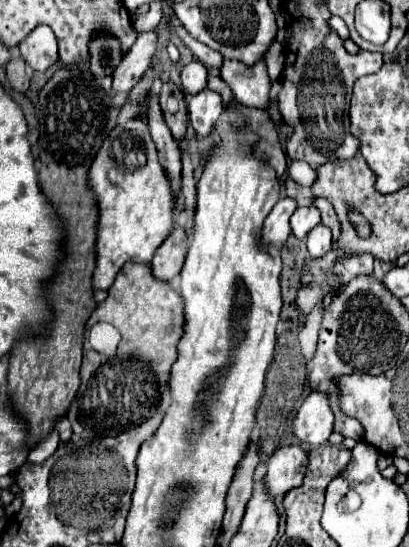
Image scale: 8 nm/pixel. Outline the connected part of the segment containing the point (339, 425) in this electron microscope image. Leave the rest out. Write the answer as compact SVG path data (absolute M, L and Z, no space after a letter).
M338 406L332 410L336 420L334 420L334 432L340 432L344 438L354 438L358 442L364 440L364 428L360 426L360 422L356 418L348 418L346 414L342 414L338 410Z

